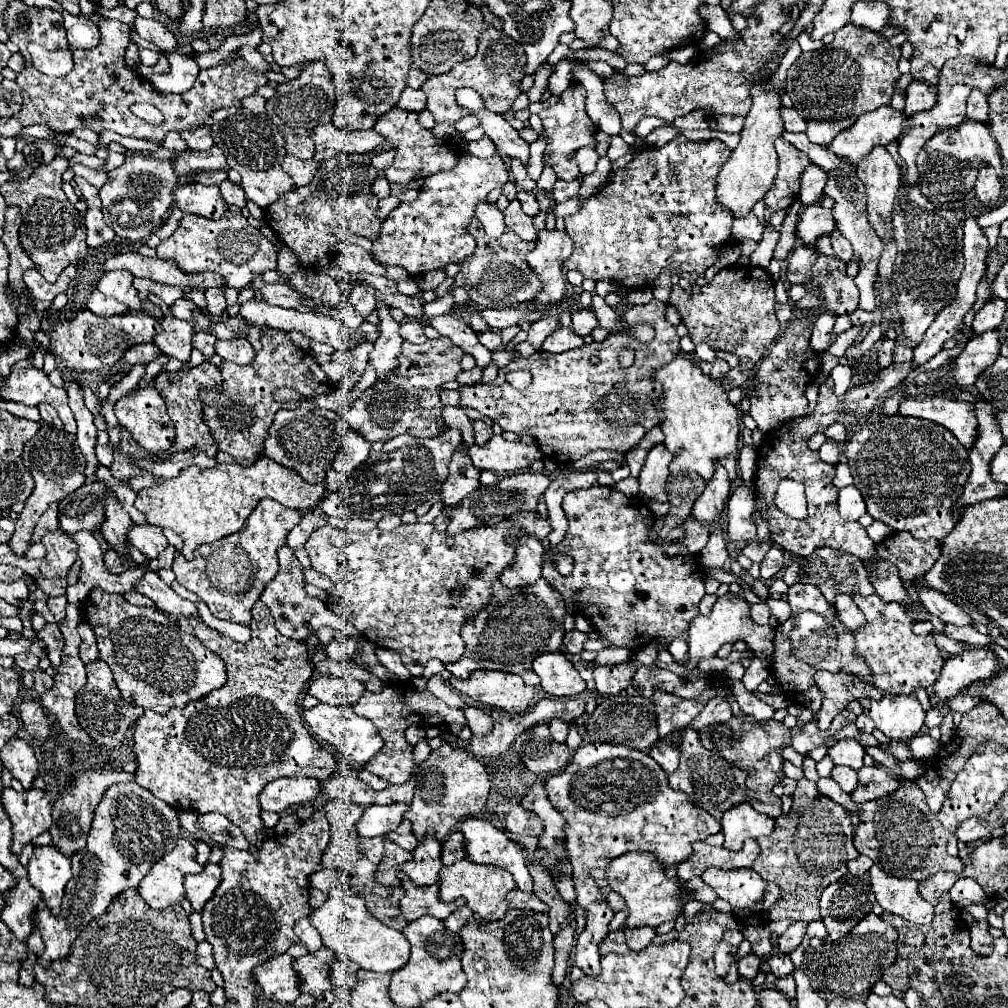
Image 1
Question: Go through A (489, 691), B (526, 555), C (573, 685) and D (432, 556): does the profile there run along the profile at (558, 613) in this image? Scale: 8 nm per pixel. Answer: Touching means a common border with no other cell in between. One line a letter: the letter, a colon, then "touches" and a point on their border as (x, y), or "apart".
A: touches (512, 673)
B: touches (519, 586)
C: touches (536, 657)
D: touches (473, 616)

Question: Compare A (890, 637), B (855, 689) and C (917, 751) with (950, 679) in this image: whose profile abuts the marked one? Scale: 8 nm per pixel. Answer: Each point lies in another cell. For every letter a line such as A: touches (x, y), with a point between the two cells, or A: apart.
A: touches (939, 675)
B: apart
C: apart

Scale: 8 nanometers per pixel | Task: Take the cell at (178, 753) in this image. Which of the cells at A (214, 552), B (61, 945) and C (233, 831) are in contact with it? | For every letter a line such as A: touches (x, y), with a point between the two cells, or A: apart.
A: touches (251, 610)
B: touches (159, 798)
C: touches (231, 821)

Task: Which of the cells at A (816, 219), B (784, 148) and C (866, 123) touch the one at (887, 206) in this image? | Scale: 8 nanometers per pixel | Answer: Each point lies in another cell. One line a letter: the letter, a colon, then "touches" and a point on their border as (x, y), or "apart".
A: apart
B: apart
C: touches (870, 151)

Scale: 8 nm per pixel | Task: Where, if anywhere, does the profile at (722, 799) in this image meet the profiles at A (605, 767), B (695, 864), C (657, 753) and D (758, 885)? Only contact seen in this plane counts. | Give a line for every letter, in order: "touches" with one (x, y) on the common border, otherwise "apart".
A: touches (691, 799)
B: apart
C: touches (678, 760)
D: apart

